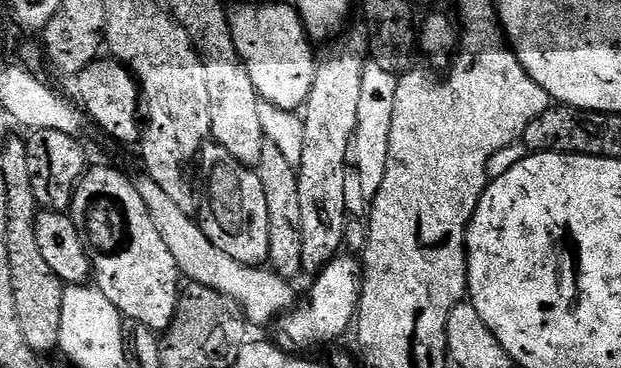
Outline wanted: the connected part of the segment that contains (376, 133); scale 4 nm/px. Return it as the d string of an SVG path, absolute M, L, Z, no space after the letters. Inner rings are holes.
M374 62L365 63L362 70L362 95L358 101L358 126L356 127L357 162L354 171L358 178L362 178L362 191L365 192L369 202L382 190L382 178L386 175L386 158L390 154L390 122L394 122L394 94L396 93L396 81L398 77L382 70Z

